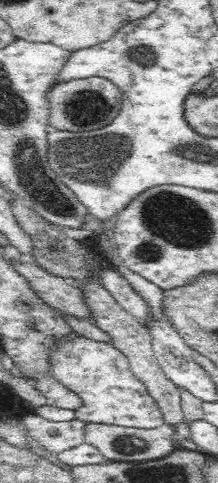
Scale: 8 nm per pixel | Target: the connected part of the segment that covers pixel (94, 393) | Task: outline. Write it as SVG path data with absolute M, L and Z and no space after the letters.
M75 334L56 336L50 339L50 343L46 343L43 353L45 353L49 378L79 399L80 407L75 409L75 415L80 421L143 430L157 429L164 425L165 419L161 409L155 399L149 395L142 380L131 371L126 354L108 340L96 341Z

